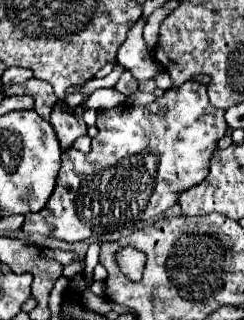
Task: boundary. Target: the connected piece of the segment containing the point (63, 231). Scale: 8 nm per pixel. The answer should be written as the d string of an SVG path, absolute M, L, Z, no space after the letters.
M186 81L182 87L164 91L162 97L146 107L124 103L108 111L98 111L96 129L98 135L92 139L92 149L88 155L76 149L62 153L62 169L56 189L42 211L26 215L22 225L24 233L42 233L74 243L112 231L134 229L138 223L162 215L174 203L178 203L178 195L182 195L182 191L206 179L210 169L210 155L224 137L228 125L224 121L224 111L218 111L210 105L206 85Z

